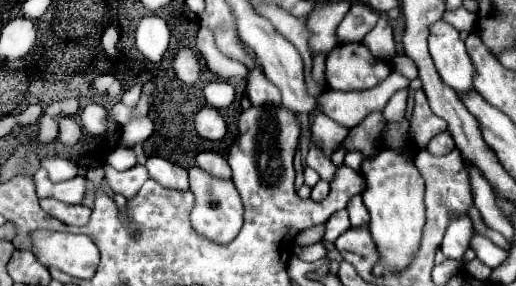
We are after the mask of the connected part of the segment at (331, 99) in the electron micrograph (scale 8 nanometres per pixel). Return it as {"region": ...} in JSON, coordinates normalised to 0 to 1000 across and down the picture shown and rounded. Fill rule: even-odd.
{"region":[[[756,255],[740,290],[709,318],[647,318],[636,311],[616,339],[620,388],[643,409],[651,430],[682,451],[713,395],[740,388],[754,346],[777,311],[793,304],[795,283],[775,255]]]}

